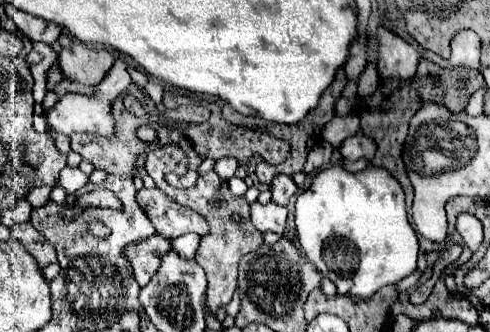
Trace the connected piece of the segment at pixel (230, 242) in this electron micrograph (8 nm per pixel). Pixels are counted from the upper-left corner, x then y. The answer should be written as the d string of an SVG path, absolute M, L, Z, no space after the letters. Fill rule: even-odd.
M163 145L163 147L151 149L149 155L147 155L145 169L153 177L155 185L161 191L171 195L177 203L193 209L195 213L201 213L205 217L205 221L209 221L209 233L205 237L201 237L199 249L195 253L195 261L207 273L207 279L209 279L207 303L209 303L209 309L215 313L219 305L227 305L231 301L235 285L237 285L235 283L237 281L237 265L239 265L243 255L247 255L247 253L251 253L251 251L255 251L255 249L259 249L263 245L263 233L259 229L255 229L253 223L249 221L249 203L245 201L245 197L235 197L229 191L227 181L221 179L215 171L203 173L193 189L169 187L167 181L163 179L163 173L167 173L165 169L169 167L169 147L171 145ZM235 217L241 217L241 219L237 221Z

